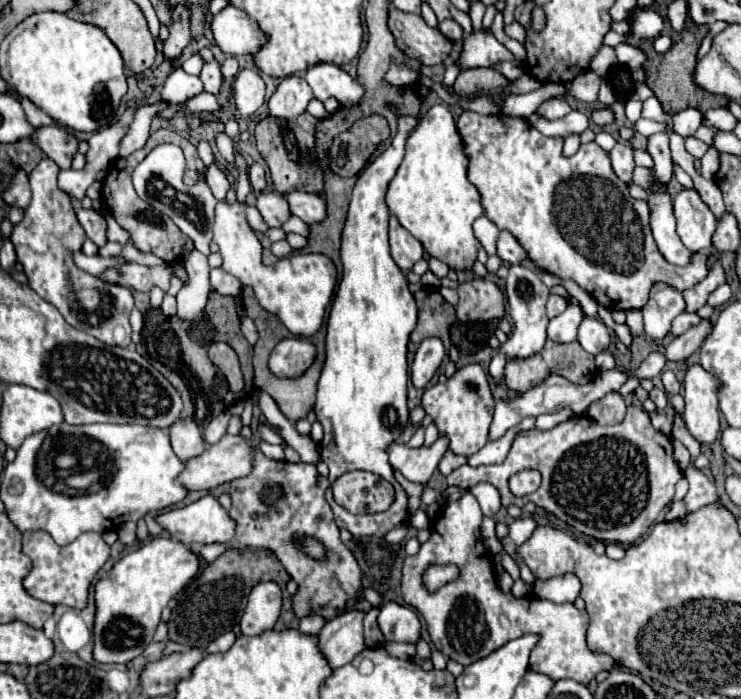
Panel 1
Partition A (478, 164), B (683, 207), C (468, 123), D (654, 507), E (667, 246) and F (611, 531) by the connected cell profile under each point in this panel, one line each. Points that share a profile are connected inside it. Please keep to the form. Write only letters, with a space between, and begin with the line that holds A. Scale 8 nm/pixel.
A C
B
D F
E

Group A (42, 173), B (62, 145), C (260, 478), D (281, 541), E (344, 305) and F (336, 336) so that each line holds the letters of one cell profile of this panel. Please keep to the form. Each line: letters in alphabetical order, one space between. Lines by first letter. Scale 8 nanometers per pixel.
A
B
C D
E F

